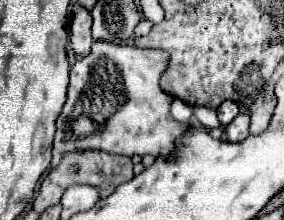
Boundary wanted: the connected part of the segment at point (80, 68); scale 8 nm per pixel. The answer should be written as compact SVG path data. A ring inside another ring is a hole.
M107 40L93 42L91 52L71 66L71 82L57 122L51 168L59 166L65 154L85 150L103 150L121 156L167 156L173 152L173 140L185 132L187 124L177 124L169 118L171 98L159 88L159 76L167 68L167 60L167 54L161 50L143 50ZM81 116L91 120L91 130L79 128L77 122Z

